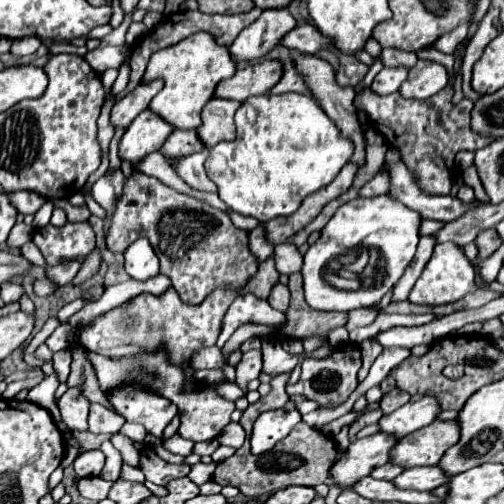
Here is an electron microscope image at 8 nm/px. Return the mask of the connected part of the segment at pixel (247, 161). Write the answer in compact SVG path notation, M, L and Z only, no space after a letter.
M283 93L283 95L257 95L249 97L241 103L241 107L235 113L235 125L237 125L237 137L235 141L223 141L209 149L209 159L205 161L207 177L219 187L219 197L237 213L251 215L259 221L269 221L275 217L285 217L295 213L303 199L317 189L329 185L341 167L349 163L355 145L339 133L339 127L323 109L319 109L317 101L309 95L299 93Z

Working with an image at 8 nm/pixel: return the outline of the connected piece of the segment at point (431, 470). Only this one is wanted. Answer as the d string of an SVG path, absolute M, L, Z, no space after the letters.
M411 467L393 479L395 487L415 489L415 491L433 491L435 487L445 483L447 483L447 477L439 467Z

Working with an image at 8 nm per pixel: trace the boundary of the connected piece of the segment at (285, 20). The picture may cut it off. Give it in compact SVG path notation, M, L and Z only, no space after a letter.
M267 9L261 13L261 17L245 27L233 45L229 47L231 57L235 63L247 63L251 59L265 57L273 47L279 45L283 35L287 35L295 27L295 19L283 9Z

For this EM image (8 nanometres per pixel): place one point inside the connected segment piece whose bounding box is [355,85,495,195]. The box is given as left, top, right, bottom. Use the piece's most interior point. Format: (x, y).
(428, 133)

